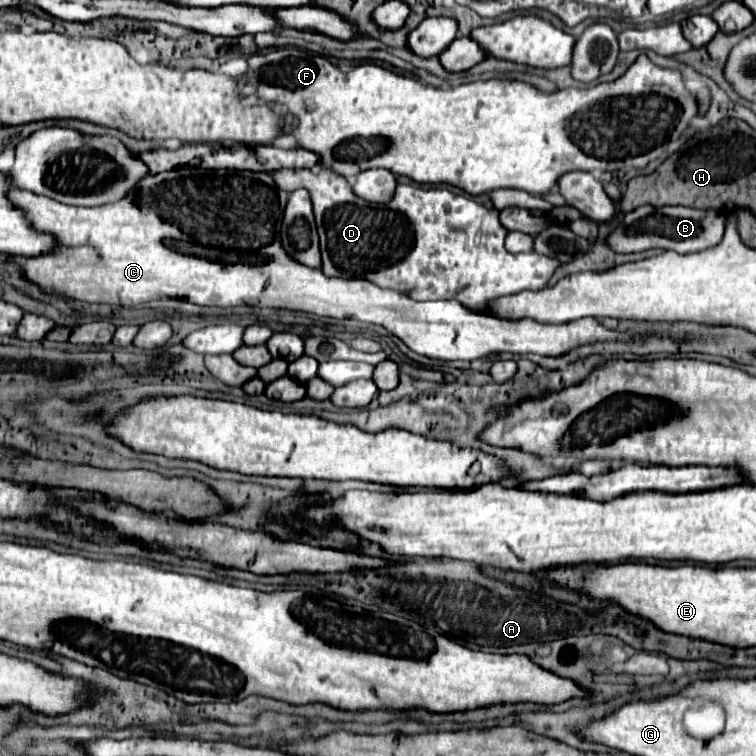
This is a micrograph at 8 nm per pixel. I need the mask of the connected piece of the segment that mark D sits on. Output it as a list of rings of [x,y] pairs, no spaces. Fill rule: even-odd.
[[[318,166],[314,170],[280,170],[274,172],[274,180],[288,192],[296,188],[308,188],[314,204],[316,228],[320,234],[322,272],[326,276],[364,276],[382,288],[396,288],[408,296],[414,296],[414,300],[456,298],[470,308],[488,310],[488,304],[502,296],[510,296],[522,290],[546,288],[548,280],[560,266],[558,260],[536,254],[534,250],[510,254],[504,248],[504,238],[508,232],[498,220],[498,210],[486,208],[446,188],[424,190],[412,184],[398,184],[390,202],[372,204],[358,198],[352,192],[350,182],[326,166]]]

